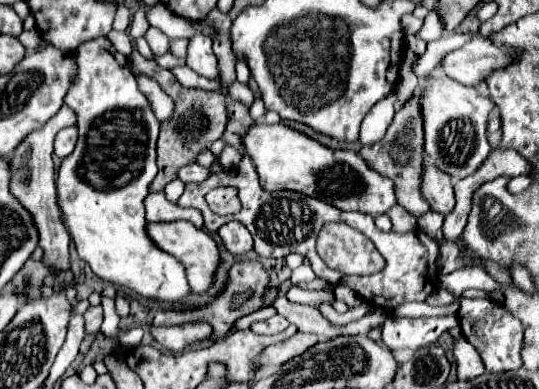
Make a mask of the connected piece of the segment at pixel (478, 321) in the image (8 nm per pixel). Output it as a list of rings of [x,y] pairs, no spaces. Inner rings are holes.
[[[461,298],[457,318],[461,324],[463,336],[477,348],[479,356],[485,362],[487,372],[509,372],[509,370],[517,370],[523,366],[523,360],[521,360],[523,326],[501,304],[497,304],[493,300]]]

